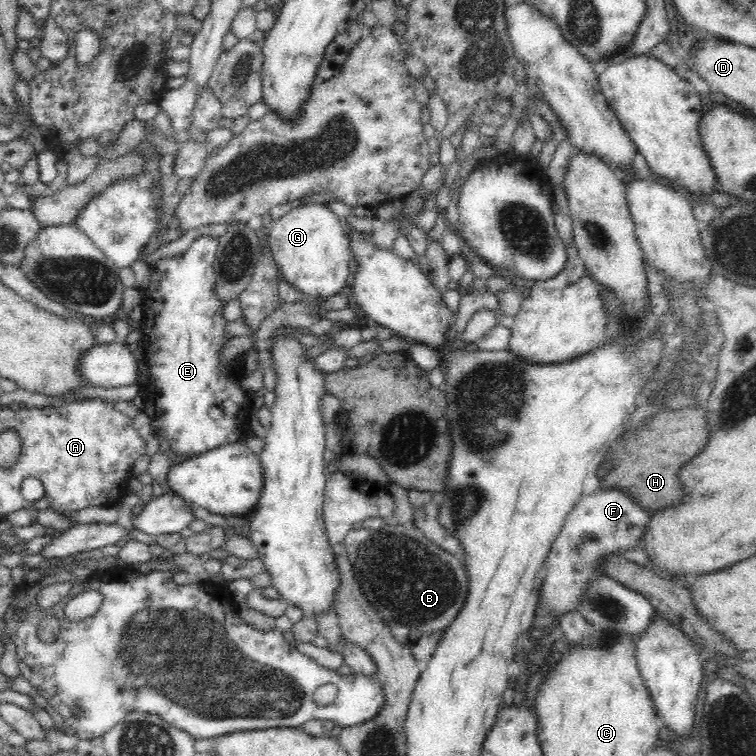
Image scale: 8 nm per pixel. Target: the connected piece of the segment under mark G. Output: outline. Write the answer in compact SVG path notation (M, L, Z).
M308 203L292 208L270 226L271 254L280 274L306 297L317 298L318 302L346 289L351 253L348 235L342 232L342 223L327 204Z

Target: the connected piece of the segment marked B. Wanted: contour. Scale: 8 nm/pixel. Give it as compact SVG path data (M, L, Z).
M413 524L385 525L382 530L367 529L363 526L360 530L350 530L343 543L352 566L352 575L364 598L376 611L378 618L388 625L390 634L393 634L398 644L406 649L420 638L445 629L466 600L468 581L460 556L435 545Z

